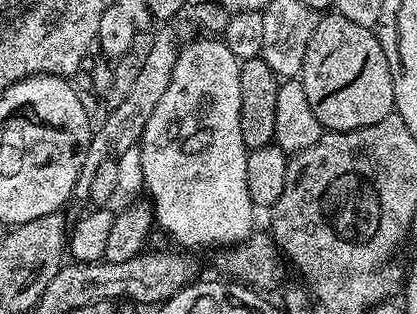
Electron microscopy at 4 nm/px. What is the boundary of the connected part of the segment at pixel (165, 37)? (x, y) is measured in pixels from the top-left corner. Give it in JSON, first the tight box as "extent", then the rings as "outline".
{"extent":[73,32,175,197],"outline":[[[169,32],[156,33],[153,36],[151,50],[147,54],[147,62],[143,62],[143,67],[135,78],[135,86],[131,86],[131,94],[127,94],[127,98],[123,98],[123,102],[112,105],[108,109],[109,117],[98,128],[96,125],[95,131],[90,135],[89,149],[85,155],[79,178],[73,187],[74,197],[88,197],[91,182],[95,181],[95,172],[103,162],[122,156],[127,150],[140,145],[141,135],[147,126],[147,118],[151,118],[151,114],[155,114],[155,106],[159,106],[159,98],[163,98],[163,93],[167,90],[168,83],[171,82],[174,55],[175,44],[173,48],[172,34]]]}

